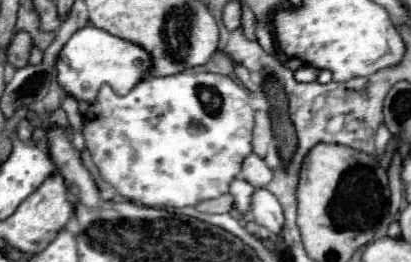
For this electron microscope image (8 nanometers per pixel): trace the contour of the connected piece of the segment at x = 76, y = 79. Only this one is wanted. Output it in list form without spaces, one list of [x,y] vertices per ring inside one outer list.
[[[84,26],[70,36],[62,52],[58,54],[56,80],[62,86],[62,90],[74,100],[94,104],[98,90],[104,84],[108,84],[116,94],[128,94],[146,76],[148,68],[150,68],[150,54],[138,44],[112,36],[110,32],[104,32],[102,28]]]

